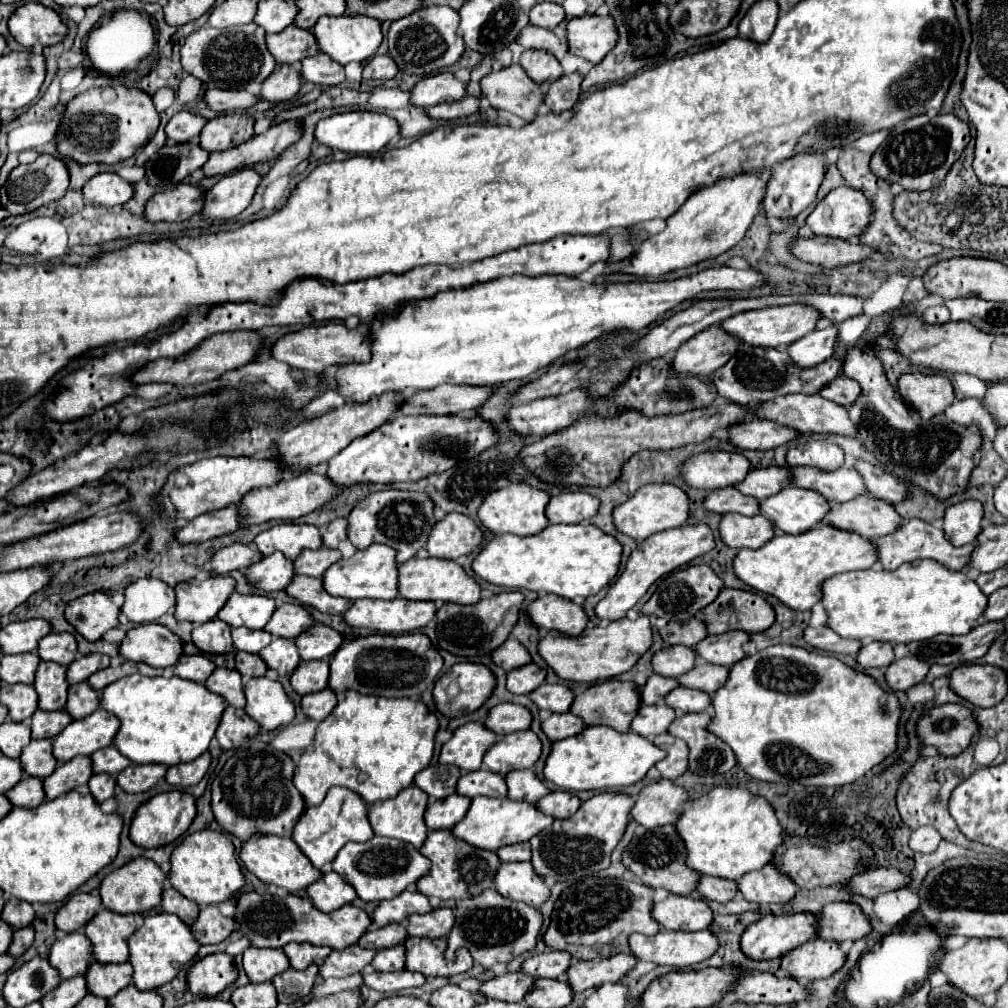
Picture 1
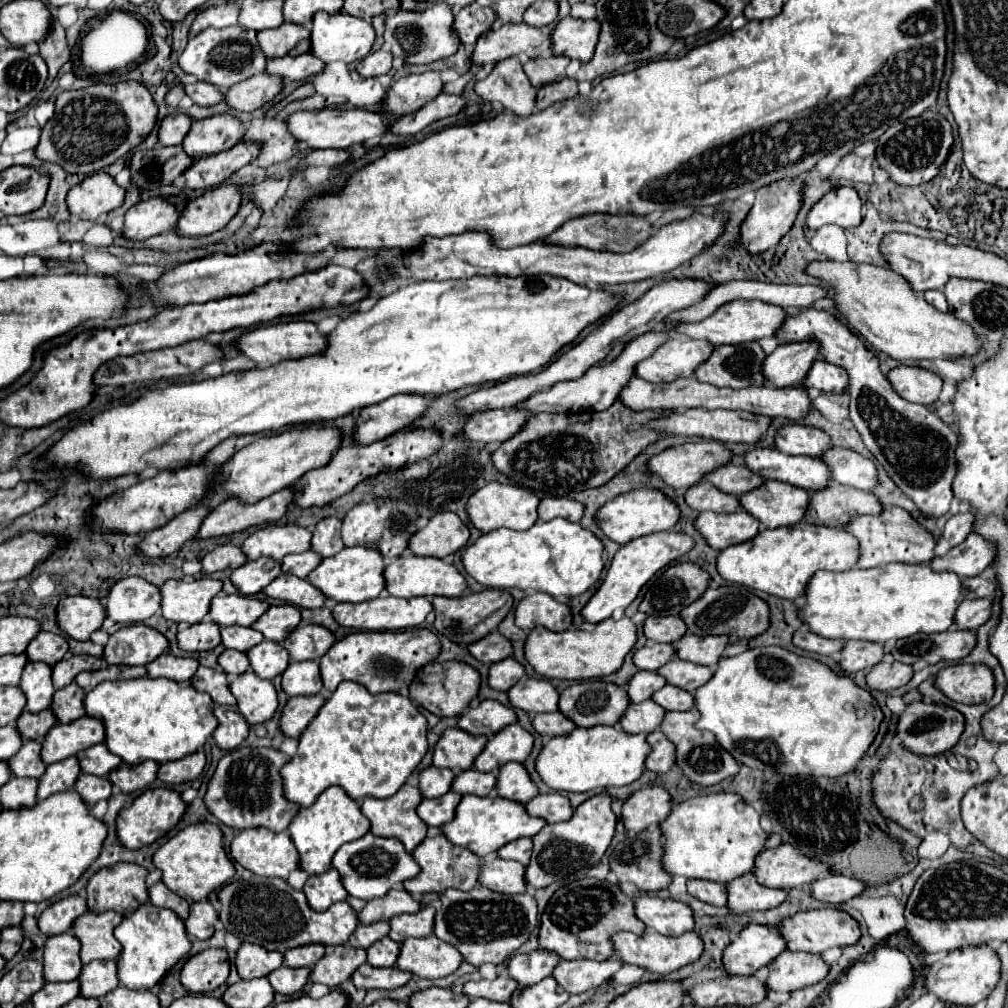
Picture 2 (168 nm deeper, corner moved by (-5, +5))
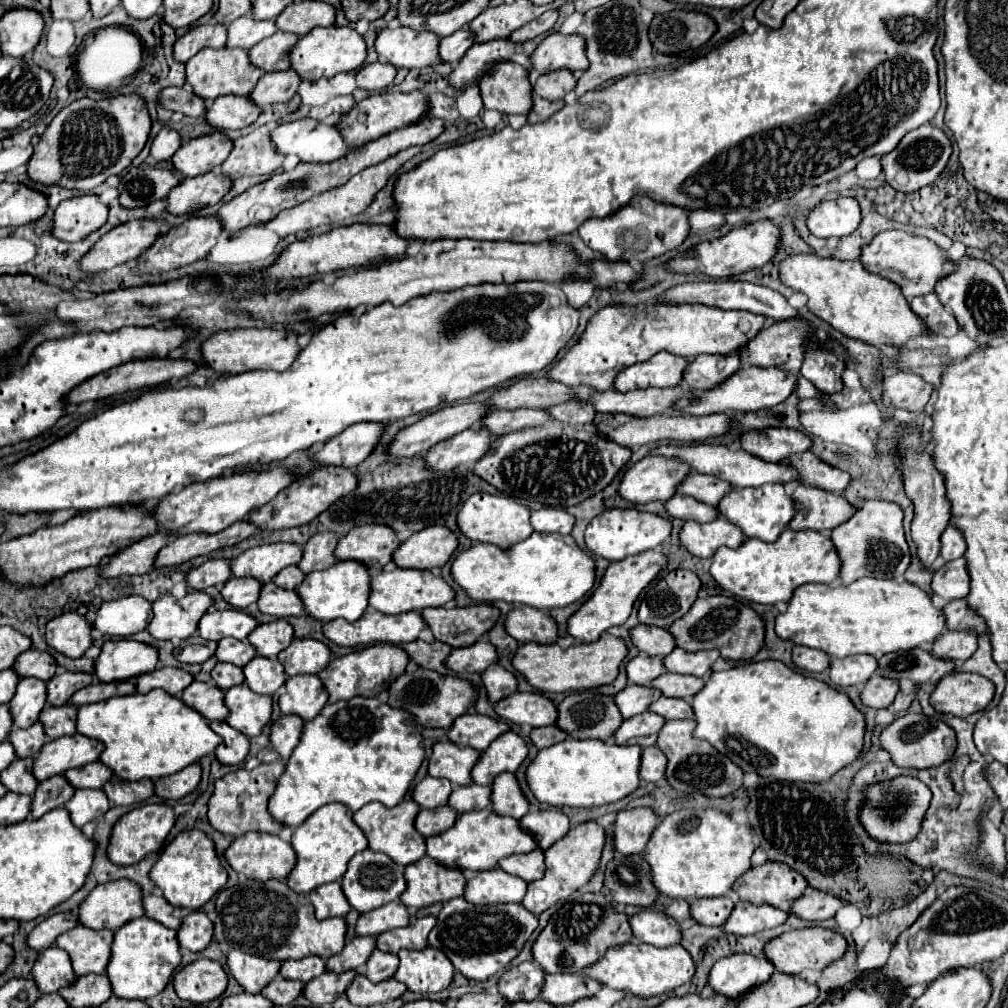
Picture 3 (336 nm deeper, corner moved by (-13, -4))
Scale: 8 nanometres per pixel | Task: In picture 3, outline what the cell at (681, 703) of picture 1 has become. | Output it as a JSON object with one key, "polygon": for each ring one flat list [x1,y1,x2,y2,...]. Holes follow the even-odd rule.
{"polygon":[[661,696,657,702,653,702,649,706,649,710,653,710,659,716,663,716,665,720,693,718,691,704,687,700,681,700,681,698,665,698,665,696]]}

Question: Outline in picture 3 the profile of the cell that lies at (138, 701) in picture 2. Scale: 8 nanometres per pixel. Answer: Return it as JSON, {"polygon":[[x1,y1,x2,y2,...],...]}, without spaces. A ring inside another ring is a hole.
{"polygon":[[161,690,79,706,77,732,105,744,99,762,111,768,111,772,121,780,157,780,161,776,171,776,201,760,221,742,221,736,209,728,207,720,201,718,197,710]]}

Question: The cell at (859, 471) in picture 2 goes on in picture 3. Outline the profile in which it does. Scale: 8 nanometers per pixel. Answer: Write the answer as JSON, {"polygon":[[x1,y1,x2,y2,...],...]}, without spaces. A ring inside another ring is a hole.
{"polygon":[[813,452,789,456,783,460,783,464,797,468,797,472,799,472,797,482,799,484,809,484,809,486,817,486,821,490,839,492,839,494,843,494,847,484,849,484,847,472,827,466,817,456,813,456]]}

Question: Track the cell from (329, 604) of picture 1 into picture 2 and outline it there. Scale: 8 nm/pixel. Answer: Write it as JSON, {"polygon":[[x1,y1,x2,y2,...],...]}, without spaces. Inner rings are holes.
{"polygon":[[279,575,263,589,263,593,303,609,317,609,327,601,325,595,321,595,321,591,317,591,307,579,299,579,295,575]]}

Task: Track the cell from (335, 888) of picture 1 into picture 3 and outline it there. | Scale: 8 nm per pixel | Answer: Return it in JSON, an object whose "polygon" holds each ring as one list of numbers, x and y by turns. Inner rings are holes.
{"polygon":[[339,882,323,884,321,888,317,888,309,894,309,900,315,906,317,920,325,920,331,916,345,916,351,910,349,902,345,900,345,894,341,892]]}

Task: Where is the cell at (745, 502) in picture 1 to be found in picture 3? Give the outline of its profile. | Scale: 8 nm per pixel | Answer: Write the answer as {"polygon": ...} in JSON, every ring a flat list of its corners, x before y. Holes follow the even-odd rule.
{"polygon":[[681,494,671,496,671,500,665,502,665,510,673,518,693,520,693,522,711,522,711,520,715,520,719,516,715,506,701,504,701,502,693,500,693,498,681,496]]}

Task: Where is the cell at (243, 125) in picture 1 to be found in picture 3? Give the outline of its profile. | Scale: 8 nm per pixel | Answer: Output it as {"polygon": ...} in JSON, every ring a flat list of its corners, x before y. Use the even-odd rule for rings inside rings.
{"polygon":[[223,132,193,138,173,154,173,168,187,178,207,174,221,166,231,148,233,142]]}

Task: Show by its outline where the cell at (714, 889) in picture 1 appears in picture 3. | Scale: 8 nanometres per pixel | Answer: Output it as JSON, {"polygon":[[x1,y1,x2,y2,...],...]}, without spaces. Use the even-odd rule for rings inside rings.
{"polygon":[[727,896,697,898,691,902,691,918,703,926,723,926,733,906,735,904]]}

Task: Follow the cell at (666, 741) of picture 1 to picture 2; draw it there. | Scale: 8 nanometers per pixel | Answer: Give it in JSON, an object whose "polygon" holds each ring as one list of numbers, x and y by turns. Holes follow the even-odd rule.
{"polygon":[[659,729,647,735,647,743,653,747,651,755,645,761,647,769,655,771,655,773,671,771,675,767,675,763,677,763,673,743,669,743,669,739,665,739,665,735]]}

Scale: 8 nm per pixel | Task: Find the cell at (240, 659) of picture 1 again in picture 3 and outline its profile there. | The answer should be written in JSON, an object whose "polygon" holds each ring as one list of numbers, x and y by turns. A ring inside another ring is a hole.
{"polygon":[[219,662,219,664,211,670,211,678,213,678,215,686,225,692,225,690,229,690,231,686,243,684,243,670,241,670,241,668,235,668,233,664]]}

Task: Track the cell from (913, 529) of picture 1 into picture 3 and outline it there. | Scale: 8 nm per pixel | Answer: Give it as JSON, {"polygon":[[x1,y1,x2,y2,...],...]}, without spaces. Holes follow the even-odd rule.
{"polygon":[[863,500,855,506,855,514,847,522,831,530,831,540,841,560,841,584,851,584,863,576,877,580,899,580,911,562,903,532,903,512,899,504,893,502]]}

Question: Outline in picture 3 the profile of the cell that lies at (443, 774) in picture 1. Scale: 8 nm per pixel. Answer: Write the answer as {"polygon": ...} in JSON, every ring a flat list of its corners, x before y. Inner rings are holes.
{"polygon":[[425,776,415,788,413,788,413,800,419,804,419,808,439,808,447,804,447,798,451,794,453,786,449,780]]}

